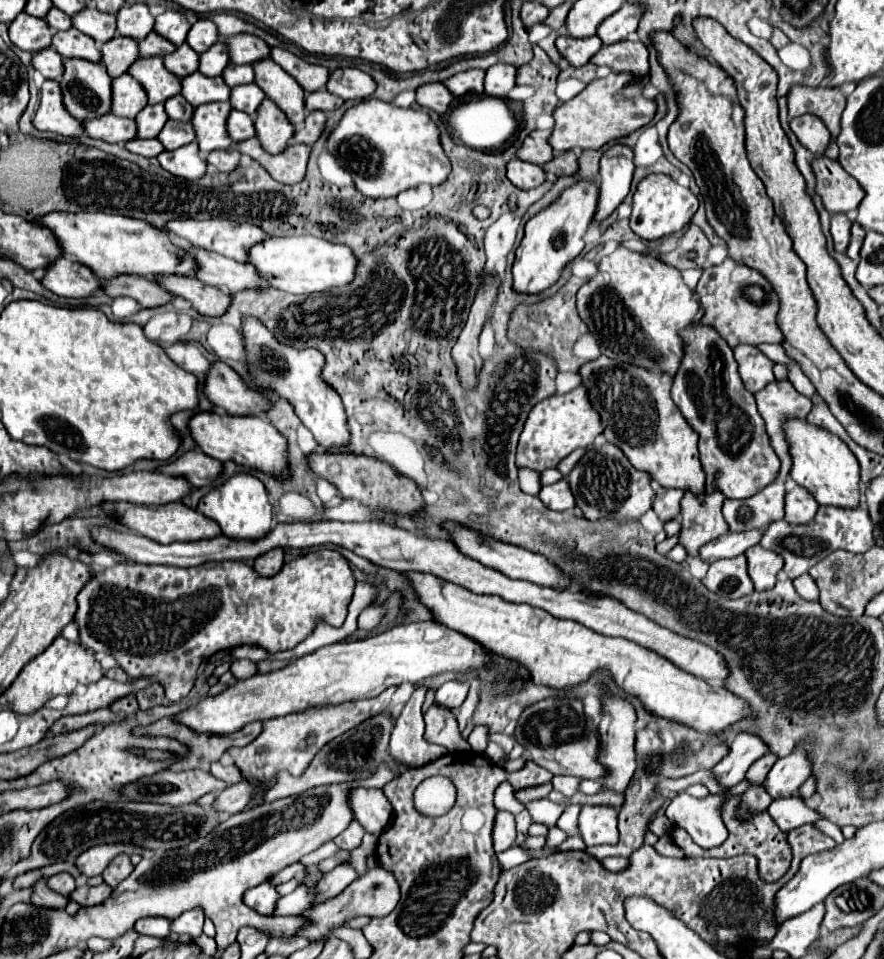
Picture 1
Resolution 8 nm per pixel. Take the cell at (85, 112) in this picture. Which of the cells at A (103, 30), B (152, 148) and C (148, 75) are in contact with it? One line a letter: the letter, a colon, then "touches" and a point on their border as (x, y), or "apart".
A: apart
B: apart
C: apart

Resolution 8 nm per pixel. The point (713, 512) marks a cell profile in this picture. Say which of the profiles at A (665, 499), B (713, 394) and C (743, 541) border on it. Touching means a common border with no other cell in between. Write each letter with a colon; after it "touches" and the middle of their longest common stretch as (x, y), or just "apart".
A: touches (680, 504)
B: touches (716, 492)
C: touches (710, 541)

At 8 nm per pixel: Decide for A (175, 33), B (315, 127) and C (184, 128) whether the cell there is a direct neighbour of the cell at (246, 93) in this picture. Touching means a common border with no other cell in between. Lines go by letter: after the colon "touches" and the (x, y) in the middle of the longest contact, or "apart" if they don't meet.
A: apart
B: apart
C: apart

